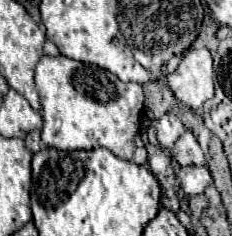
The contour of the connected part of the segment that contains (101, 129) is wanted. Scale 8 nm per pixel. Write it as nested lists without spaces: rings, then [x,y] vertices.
[[[43,55],[35,67],[35,83],[43,105],[41,139],[47,147],[63,151],[107,147],[119,159],[133,157],[133,137],[139,133],[145,101],[139,83],[123,83],[115,75],[111,79],[109,71],[65,55]]]

